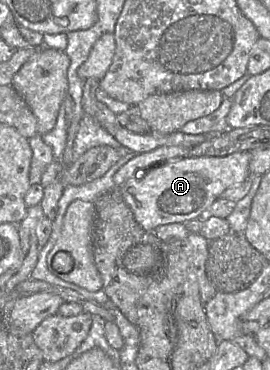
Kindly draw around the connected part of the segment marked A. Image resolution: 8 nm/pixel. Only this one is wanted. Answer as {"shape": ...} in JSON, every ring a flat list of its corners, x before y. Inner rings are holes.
{"shape":[[249,151,235,152,226,156,186,156,180,159,157,164,139,175,128,179,120,188,125,203,132,210,135,220,148,232,159,226,171,223,184,223,198,218,200,213,209,207,223,191,237,185,250,177]]}

